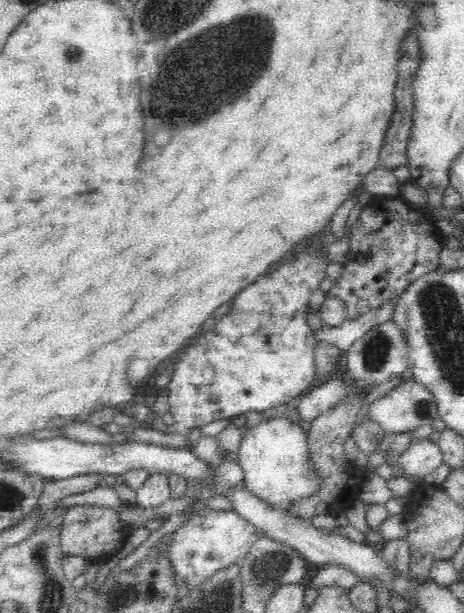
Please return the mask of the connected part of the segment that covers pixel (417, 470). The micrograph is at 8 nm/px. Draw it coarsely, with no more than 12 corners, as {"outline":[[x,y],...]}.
{"outline":[[429,439],[413,440],[396,455],[397,467],[416,479],[443,463]]}

